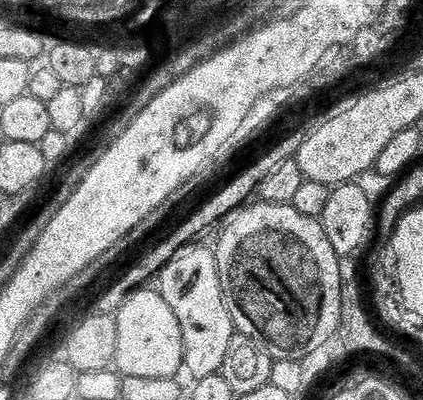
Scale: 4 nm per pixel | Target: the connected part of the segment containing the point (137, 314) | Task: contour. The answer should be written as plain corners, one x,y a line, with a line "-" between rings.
141,287
124,301
115,314
118,327
118,347
115,368
123,376
145,379
175,378
184,369
184,344
178,315
170,311
166,299
155,288

